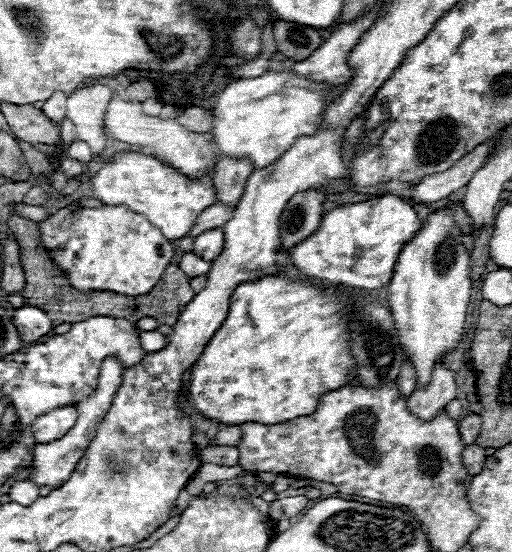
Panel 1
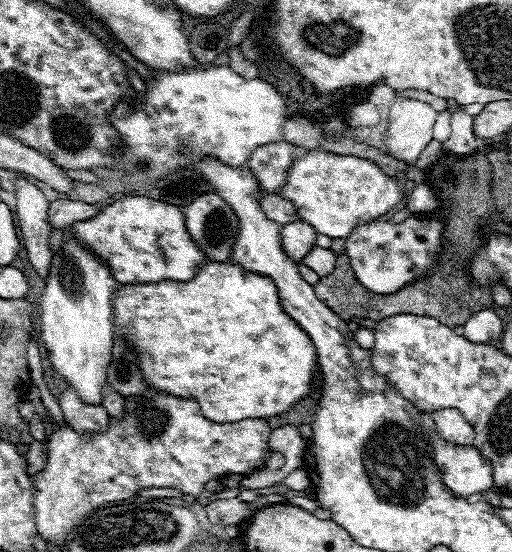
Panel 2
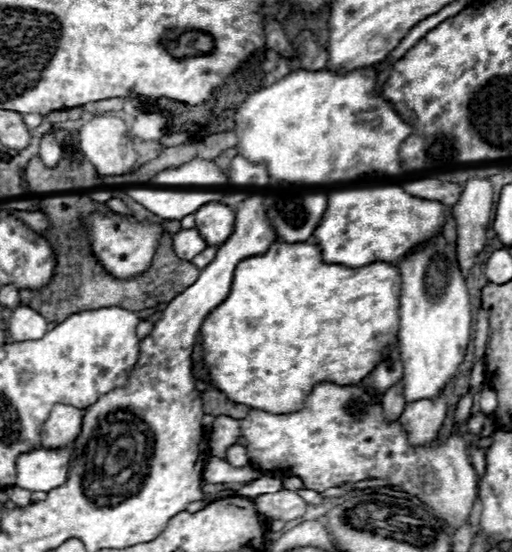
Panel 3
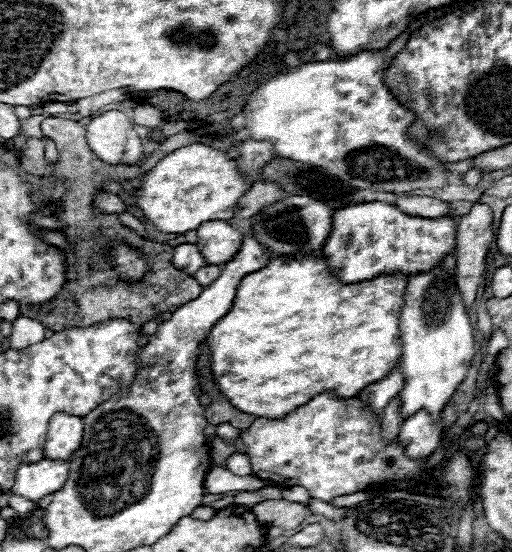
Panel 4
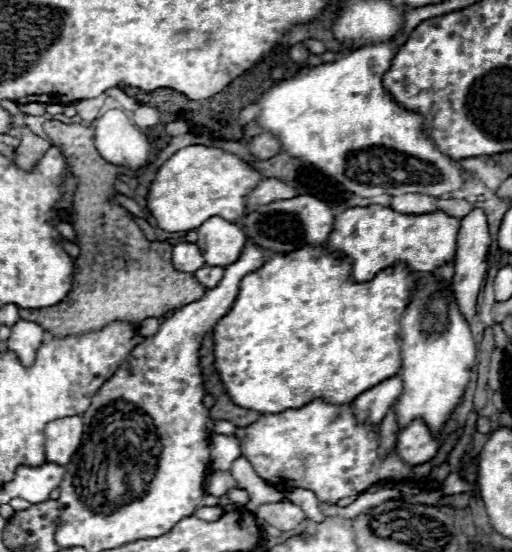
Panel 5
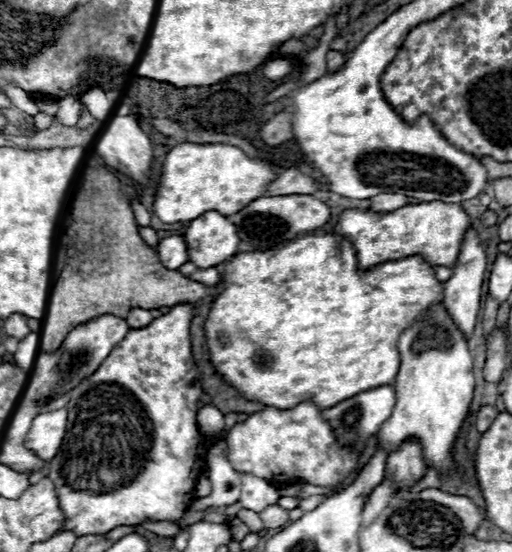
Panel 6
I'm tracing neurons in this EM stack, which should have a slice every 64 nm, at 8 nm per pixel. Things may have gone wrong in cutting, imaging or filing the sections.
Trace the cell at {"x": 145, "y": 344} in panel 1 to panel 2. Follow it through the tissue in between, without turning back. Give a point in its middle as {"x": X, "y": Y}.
{"x": 364, "y": 338}

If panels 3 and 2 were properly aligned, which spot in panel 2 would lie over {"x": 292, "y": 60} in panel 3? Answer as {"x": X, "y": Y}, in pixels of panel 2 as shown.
{"x": 220, "y": 53}

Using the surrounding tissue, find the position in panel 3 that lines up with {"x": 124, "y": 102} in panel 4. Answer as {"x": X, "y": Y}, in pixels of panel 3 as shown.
{"x": 125, "y": 111}

